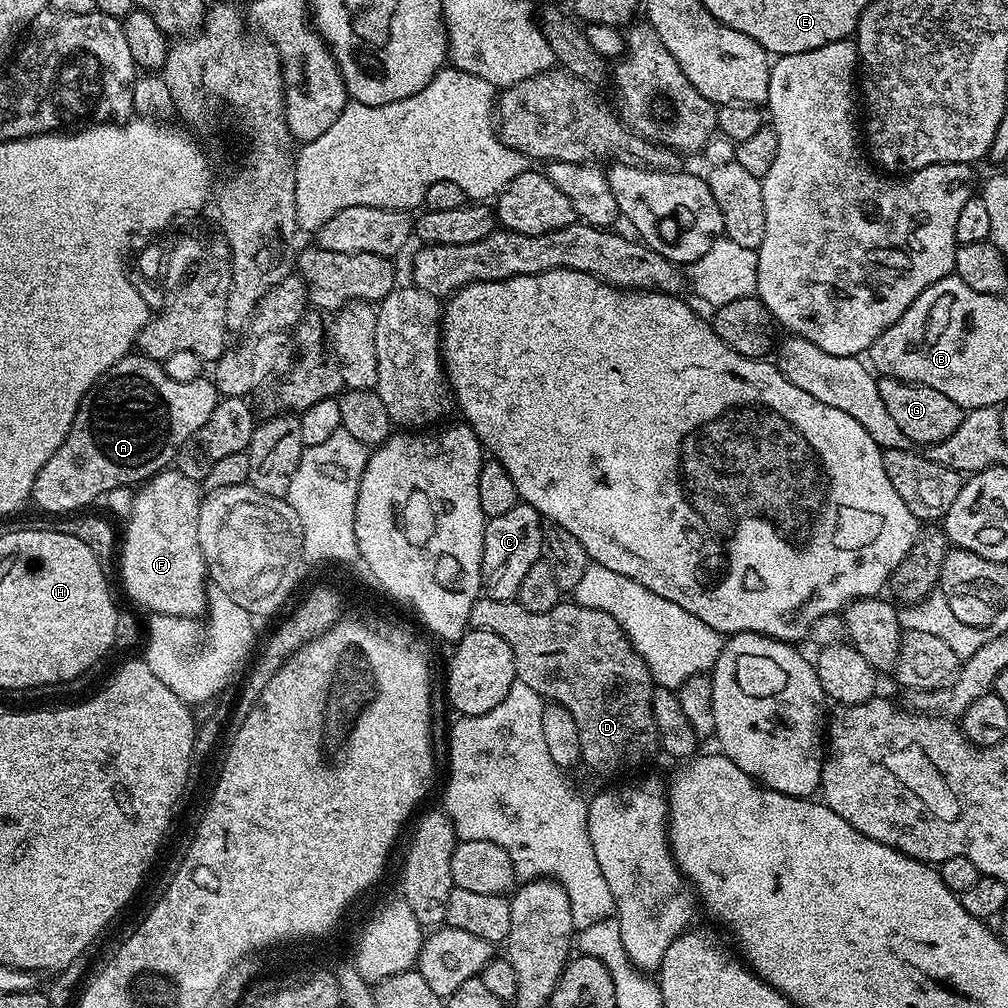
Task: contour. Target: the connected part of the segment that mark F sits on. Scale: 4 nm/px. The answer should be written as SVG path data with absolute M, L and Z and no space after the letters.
M165 470L157 472L156 475L147 481L137 492L140 493L132 500L132 513L128 516L128 529L125 530L124 536L122 532L122 552L124 548L124 557L122 557L121 560L119 557L118 560L118 572L120 568L120 576L124 579L124 588L128 591L129 598L132 599L134 603L141 604L144 608L149 608L147 611L152 614L162 616L190 616L193 618L203 617L208 607L208 588L206 587L208 567L204 565L202 550L198 546L198 510L200 509L200 501L202 499L201 485L195 480L186 478L186 474L175 470Z

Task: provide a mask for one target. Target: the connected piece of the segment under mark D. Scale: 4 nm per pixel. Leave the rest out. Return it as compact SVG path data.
M481 595L470 610L468 622L472 628L490 630L490 634L506 638L510 650L514 650L516 679L526 682L545 701L570 710L578 726L580 758L585 765L588 763L596 772L628 772L642 767L655 752L661 751L652 713L652 672L632 649L627 633L613 616L575 602L561 602L545 612L531 612L515 600L491 600Z

